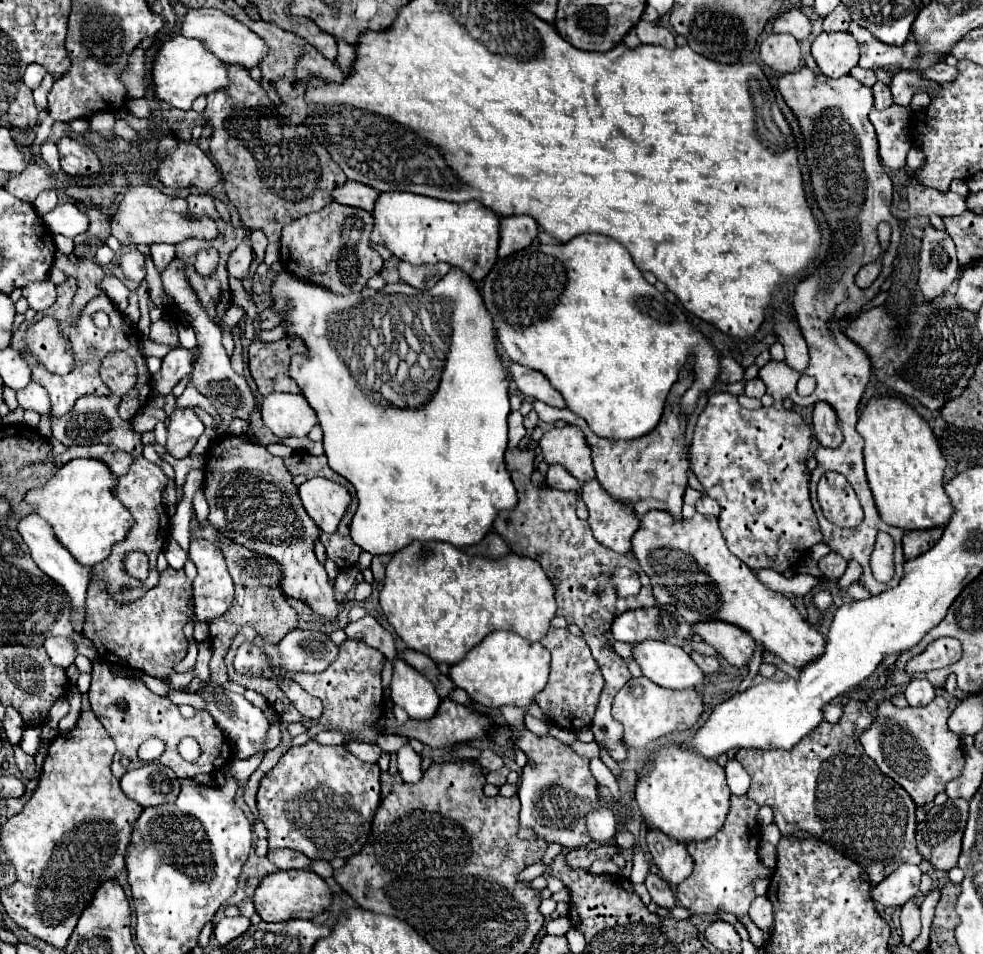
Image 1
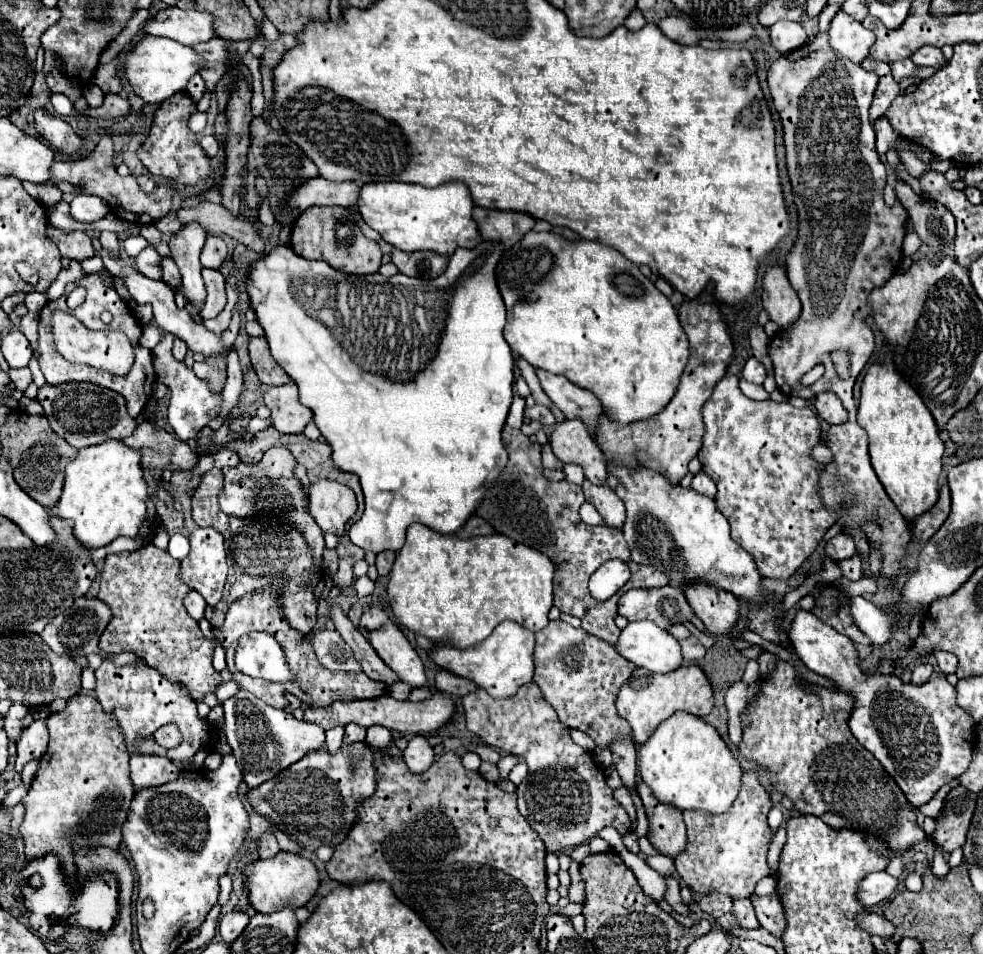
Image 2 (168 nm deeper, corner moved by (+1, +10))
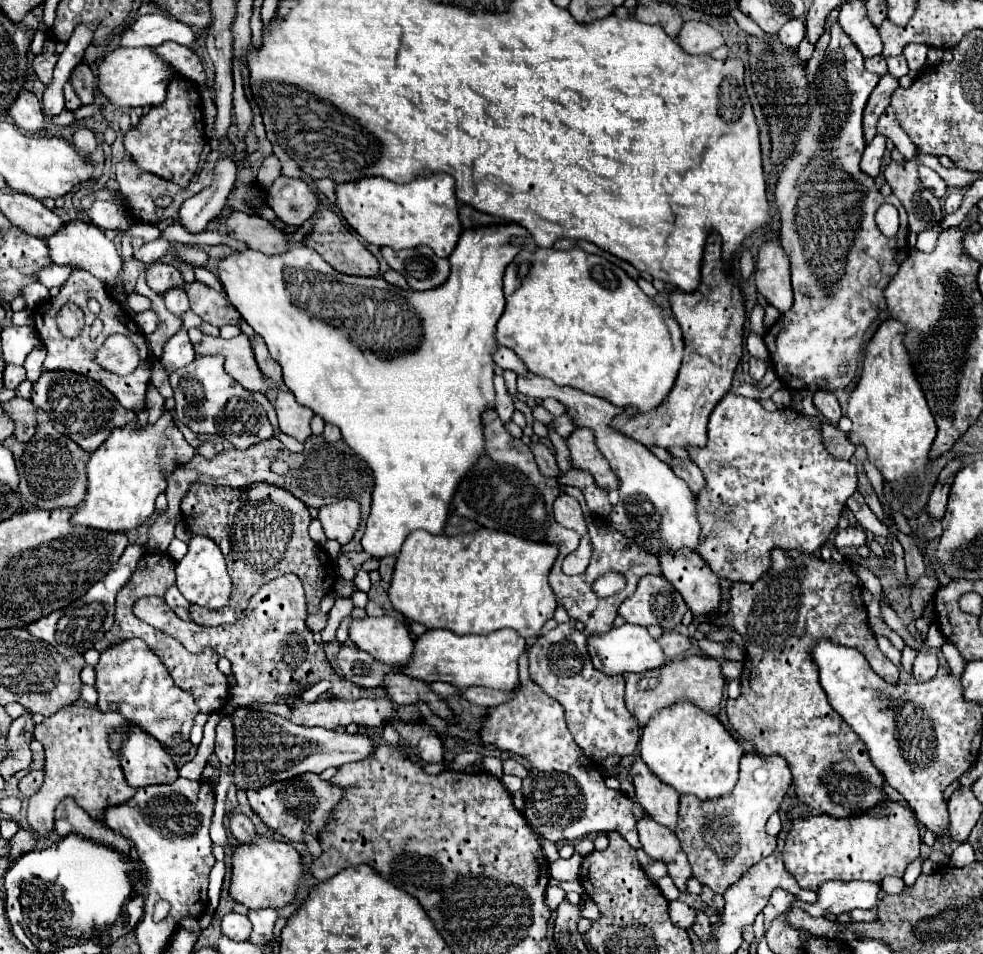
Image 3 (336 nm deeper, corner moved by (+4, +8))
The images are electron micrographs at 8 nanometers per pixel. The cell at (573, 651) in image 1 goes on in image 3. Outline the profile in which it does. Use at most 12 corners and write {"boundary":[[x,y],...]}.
{"boundary":[[558,624],[528,648],[588,758],[628,756],[640,726],[624,676],[594,668],[588,636]]}

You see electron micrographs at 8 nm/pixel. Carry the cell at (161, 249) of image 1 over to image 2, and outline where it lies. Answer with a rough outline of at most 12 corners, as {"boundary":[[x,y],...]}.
{"boundary":[[163,258],[163,280],[175,290],[181,286],[179,268]]}

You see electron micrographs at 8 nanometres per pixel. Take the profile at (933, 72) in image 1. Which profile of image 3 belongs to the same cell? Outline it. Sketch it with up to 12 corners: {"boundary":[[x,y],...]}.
{"boundary":[[908,44],[904,56],[910,70],[926,64],[928,46]]}

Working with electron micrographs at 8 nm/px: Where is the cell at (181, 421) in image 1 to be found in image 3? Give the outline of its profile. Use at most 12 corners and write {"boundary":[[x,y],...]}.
{"boundary":[[222,356],[170,374],[178,422],[234,448],[272,438]]}

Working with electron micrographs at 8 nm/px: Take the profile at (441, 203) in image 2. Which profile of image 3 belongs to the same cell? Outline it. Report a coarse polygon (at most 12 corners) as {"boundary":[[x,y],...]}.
{"boundary":[[448,174],[338,184],[346,222],[392,250],[448,258],[462,234]]}

